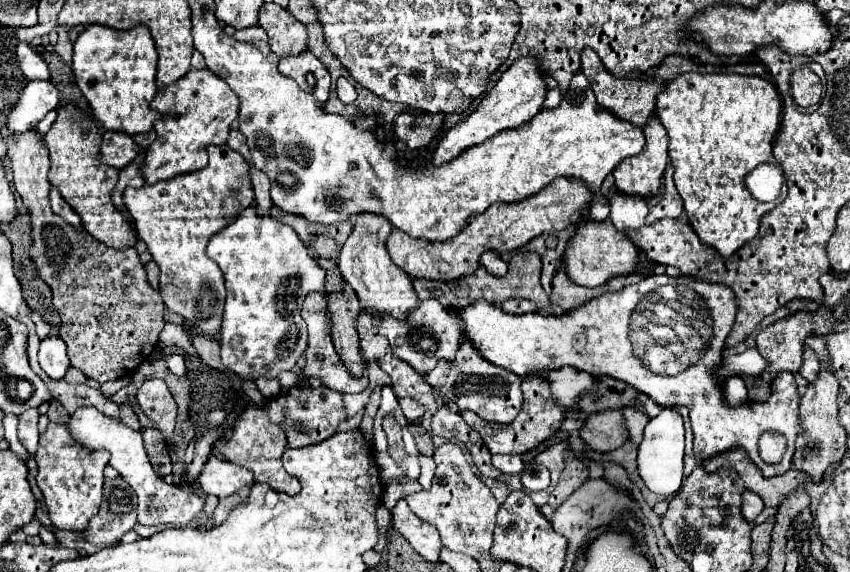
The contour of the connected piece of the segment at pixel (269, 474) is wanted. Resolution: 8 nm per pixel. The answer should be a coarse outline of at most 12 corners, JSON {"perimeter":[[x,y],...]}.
{"perimeter":[[263,407],[239,417],[223,455],[275,491],[297,495],[281,465],[281,427]]}

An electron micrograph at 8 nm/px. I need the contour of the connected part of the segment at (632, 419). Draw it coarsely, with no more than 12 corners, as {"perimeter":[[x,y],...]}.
{"perimeter":[[625,407],[629,439],[641,443],[643,429],[649,423],[645,413]]}

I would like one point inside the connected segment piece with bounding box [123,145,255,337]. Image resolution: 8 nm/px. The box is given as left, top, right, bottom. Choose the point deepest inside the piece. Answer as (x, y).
(176, 218)

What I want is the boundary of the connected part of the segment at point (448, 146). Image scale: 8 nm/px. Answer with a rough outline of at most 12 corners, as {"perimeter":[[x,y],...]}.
{"perimeter":[[535,59],[515,61],[469,117],[441,135],[431,165],[541,111]]}

